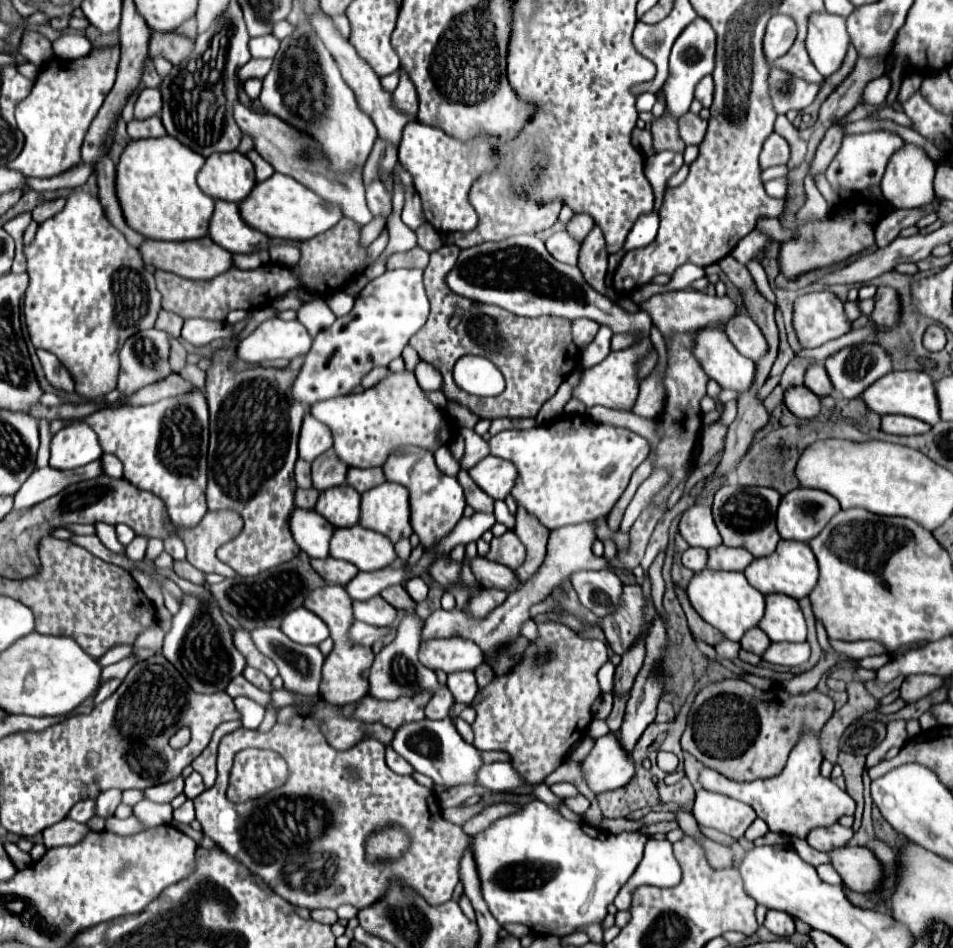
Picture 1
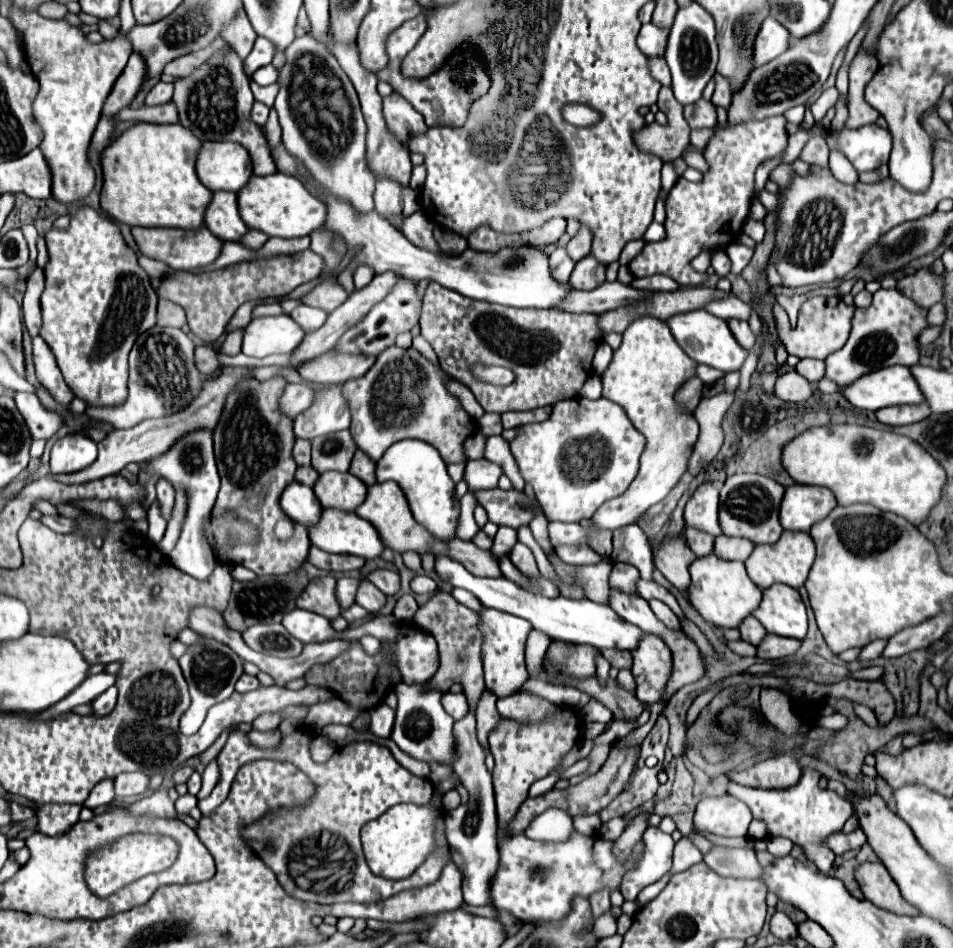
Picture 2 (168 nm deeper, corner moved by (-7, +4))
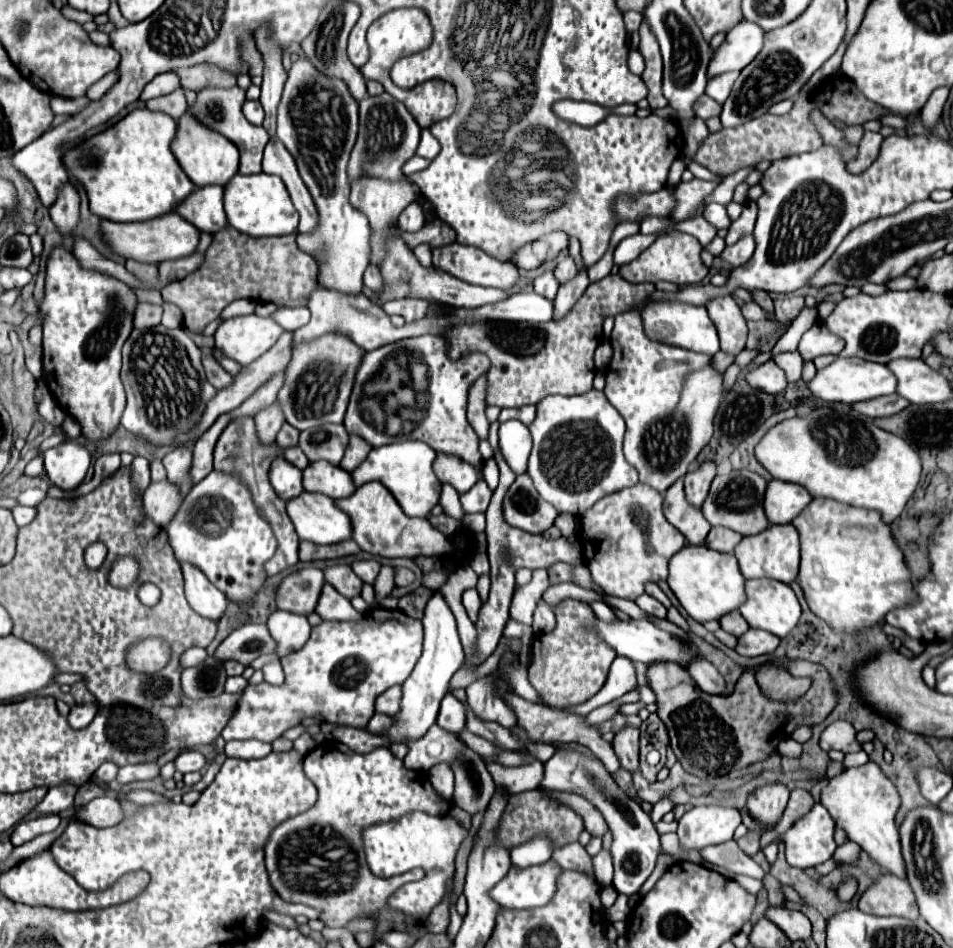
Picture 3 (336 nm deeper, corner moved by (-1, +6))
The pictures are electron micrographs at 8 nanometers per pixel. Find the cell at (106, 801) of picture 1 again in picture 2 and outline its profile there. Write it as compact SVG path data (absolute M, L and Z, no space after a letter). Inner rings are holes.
M123 772L115 778L115 794L117 798L145 794L149 788L149 776L143 772Z

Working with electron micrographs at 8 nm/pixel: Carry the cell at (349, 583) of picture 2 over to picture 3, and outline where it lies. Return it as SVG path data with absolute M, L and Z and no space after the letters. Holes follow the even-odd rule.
M331 584L323 586L323 592L321 592L315 612L323 620L351 620L351 622L363 620L363 614L357 612L351 606L351 602L347 598L343 598L343 594L339 594Z

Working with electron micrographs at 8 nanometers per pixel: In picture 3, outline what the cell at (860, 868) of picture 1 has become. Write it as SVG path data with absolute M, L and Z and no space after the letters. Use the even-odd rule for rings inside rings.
M881 874L859 898L859 910L875 916L901 916L919 918L915 894L907 880L891 874Z

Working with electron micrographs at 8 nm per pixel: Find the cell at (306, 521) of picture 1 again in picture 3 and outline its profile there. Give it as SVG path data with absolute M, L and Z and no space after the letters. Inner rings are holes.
M277 458L275 464L271 466L271 486L275 488L275 492L279 494L279 498L283 498L285 502L299 496L303 492L303 474L299 468L291 466L285 458Z

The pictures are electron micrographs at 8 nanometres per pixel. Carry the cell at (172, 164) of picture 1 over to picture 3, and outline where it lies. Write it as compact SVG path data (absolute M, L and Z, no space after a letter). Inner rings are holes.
M137 108L121 118L115 126L105 132L87 138L79 146L71 146L65 156L65 168L85 186L89 196L89 208L95 216L111 220L111 222L145 222L173 212L193 190L193 182L183 174L175 154L171 152L171 142L177 134L177 122L167 114L151 112L147 108Z

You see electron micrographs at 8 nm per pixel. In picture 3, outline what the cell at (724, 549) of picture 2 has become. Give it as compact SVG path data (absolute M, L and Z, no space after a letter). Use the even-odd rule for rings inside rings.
M713 528L705 540L705 546L717 552L727 552L731 554L735 550L735 546L741 542L741 534L729 530L729 528Z

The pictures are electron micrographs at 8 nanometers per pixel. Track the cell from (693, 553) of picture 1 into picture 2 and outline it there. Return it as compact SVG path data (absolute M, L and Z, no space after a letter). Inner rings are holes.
M685 526L685 538L687 538L687 546L697 554L697 556L707 556L713 552L713 536L707 532L701 532L697 528Z

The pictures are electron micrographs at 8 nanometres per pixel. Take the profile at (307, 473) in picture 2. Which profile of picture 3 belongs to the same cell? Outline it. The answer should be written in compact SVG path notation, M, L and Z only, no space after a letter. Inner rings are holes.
M287 448L285 450L285 460L291 462L293 466L297 466L299 470L305 470L309 466L309 460L305 458L305 454L299 448Z

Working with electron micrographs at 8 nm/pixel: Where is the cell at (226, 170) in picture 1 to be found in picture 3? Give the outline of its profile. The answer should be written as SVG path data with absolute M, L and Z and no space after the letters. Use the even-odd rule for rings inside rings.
M183 114L183 118L179 118L179 130L177 130L177 136L175 136L171 148L173 148L173 154L179 160L181 168L189 176L189 180L199 188L209 186L209 184L225 186L239 170L239 150L237 150L237 146L231 144L231 140L227 140L219 132L213 132L213 130L205 128L203 124L199 124L189 114ZM193 146L199 146L199 150L193 150Z

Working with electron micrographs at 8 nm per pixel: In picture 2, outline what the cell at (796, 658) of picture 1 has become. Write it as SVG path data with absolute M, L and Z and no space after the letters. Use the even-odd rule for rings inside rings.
M767 634L761 644L757 646L757 658L761 660L777 660L777 658L785 658L797 652L797 648L801 646L799 640L795 638L783 638L783 636L775 636L775 634Z

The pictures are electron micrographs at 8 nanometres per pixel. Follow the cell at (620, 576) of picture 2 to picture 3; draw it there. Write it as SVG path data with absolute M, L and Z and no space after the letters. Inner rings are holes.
M635 484L601 498L581 514L581 544L585 564L593 580L609 596L635 600L643 594L645 582L667 578L667 564L685 546L683 534L663 516L663 496L645 484Z

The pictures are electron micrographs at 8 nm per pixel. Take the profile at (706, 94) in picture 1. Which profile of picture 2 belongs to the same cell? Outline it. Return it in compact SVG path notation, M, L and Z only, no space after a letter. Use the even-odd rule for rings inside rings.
M715 74L715 92L713 92L711 102L713 102L715 106L729 108L731 96L733 96L733 88L731 88L729 78L725 78L725 76L721 76L721 74Z

